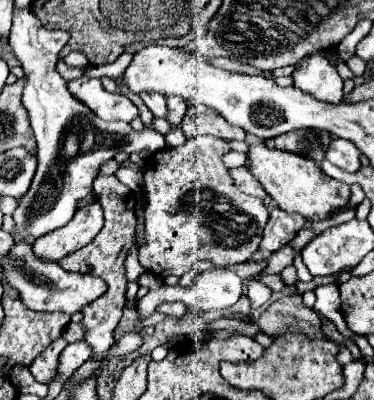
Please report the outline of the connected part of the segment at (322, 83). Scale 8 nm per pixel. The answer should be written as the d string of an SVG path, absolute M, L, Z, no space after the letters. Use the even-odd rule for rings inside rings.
M322 52L300 60L292 76L294 84L300 86L304 92L312 94L316 100L342 102L342 78Z

